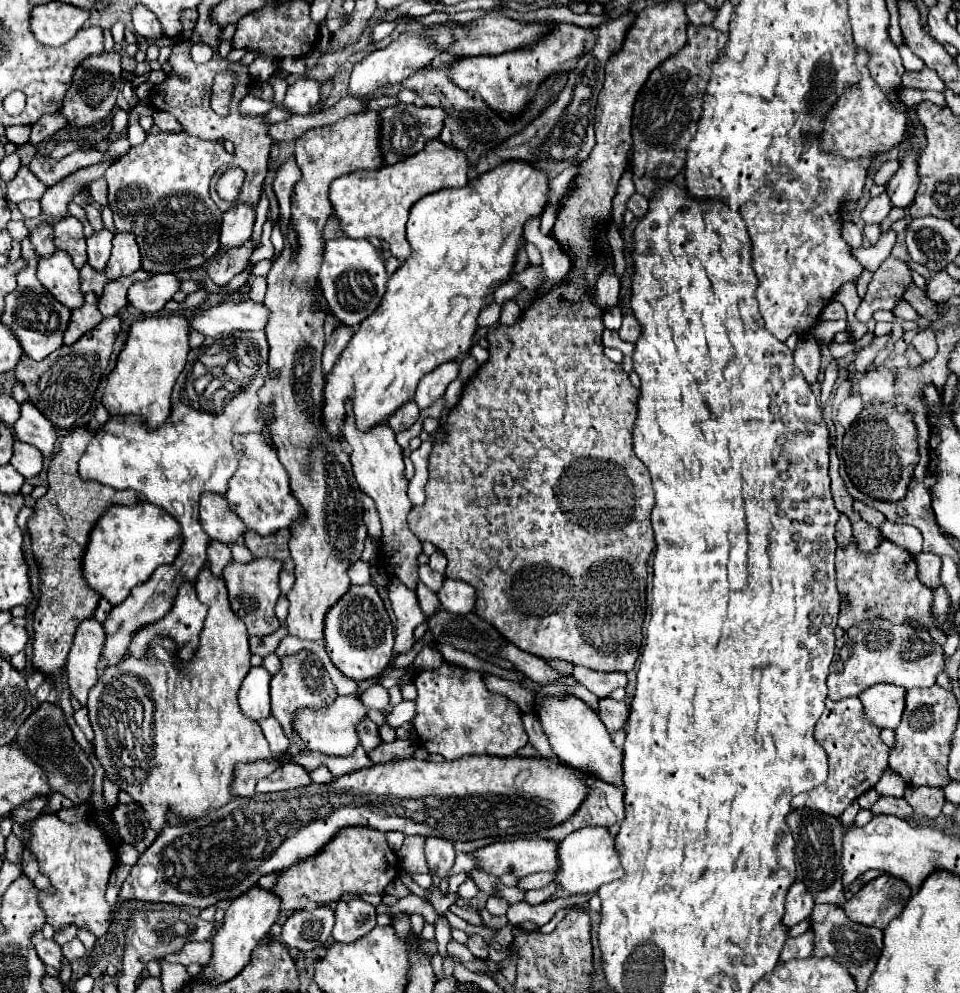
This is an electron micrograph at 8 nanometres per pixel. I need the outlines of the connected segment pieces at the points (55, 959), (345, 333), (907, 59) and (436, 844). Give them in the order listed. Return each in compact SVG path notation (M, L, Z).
M37 931L33 935L33 945L37 947L37 955L41 957L43 963L59 969L61 967L61 959L63 959L63 953L59 949L59 945L53 941L53 939L45 939L41 931Z
M337 325L335 331L331 333L331 337L327 337L325 351L323 351L323 373L329 373L329 369L335 365L335 361L347 347L349 339L353 337L353 331L355 329L349 325Z
M905 41L901 43L899 51L901 51L901 59L903 59L903 65L905 65L906 70L920 71L925 67L924 62L917 62L917 60L915 60L915 55L911 53L911 49L909 49L909 45L907 45Z
M427 837L425 841L425 855L427 855L427 865L429 871L439 875L441 879L447 877L455 863L455 849L451 841L437 839L437 837Z

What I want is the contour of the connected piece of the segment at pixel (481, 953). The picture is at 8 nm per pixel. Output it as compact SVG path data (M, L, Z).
M469 935L467 949L469 949L475 957L479 957L479 959L487 959L487 943L483 941L483 937L479 937L479 935Z

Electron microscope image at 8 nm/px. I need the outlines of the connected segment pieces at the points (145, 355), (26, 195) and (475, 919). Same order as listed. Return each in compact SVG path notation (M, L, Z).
M155 315L155 317L145 317L139 319L131 325L129 337L125 343L125 349L119 353L119 361L115 369L111 371L103 395L103 405L113 413L113 415L141 415L147 419L149 429L157 429L157 425L165 423L171 415L171 391L173 385L183 371L187 363L187 353L191 351L189 347L189 319L181 315Z
M21 167L13 181L7 183L7 199L11 203L19 203L25 199L39 199L47 191L47 185L43 185L29 167Z
M451 905L451 907L449 907L449 911L451 911L451 913L455 913L455 915L459 916L470 924L476 926L483 925L482 919L477 910L463 909L461 907L457 907L457 905Z

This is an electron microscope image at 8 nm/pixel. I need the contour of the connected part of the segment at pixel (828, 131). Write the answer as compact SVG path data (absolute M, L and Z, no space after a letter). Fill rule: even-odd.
M857 49L855 63L859 71L863 73L863 79L859 85L849 87L829 111L829 117L825 121L823 143L831 153L841 155L843 159L861 159L869 155L881 157L885 151L901 143L905 127L907 127L907 119L903 113L897 113L889 105L887 95L871 79L869 69L867 69L867 53L863 49Z

